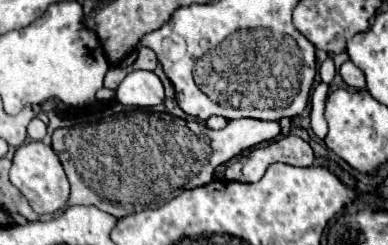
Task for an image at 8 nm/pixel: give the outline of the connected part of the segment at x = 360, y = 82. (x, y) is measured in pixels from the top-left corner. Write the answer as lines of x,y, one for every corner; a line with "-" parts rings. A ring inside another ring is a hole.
346,61
346,63
340,67
340,75
342,75
342,79
344,79
350,87
354,87
354,89
364,89
364,87
366,87
366,77
364,77
364,73
362,73
352,61

